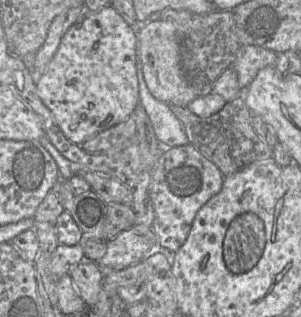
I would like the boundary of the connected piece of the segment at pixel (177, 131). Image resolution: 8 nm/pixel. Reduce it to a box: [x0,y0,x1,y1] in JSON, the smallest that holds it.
[136,29,190,148]

